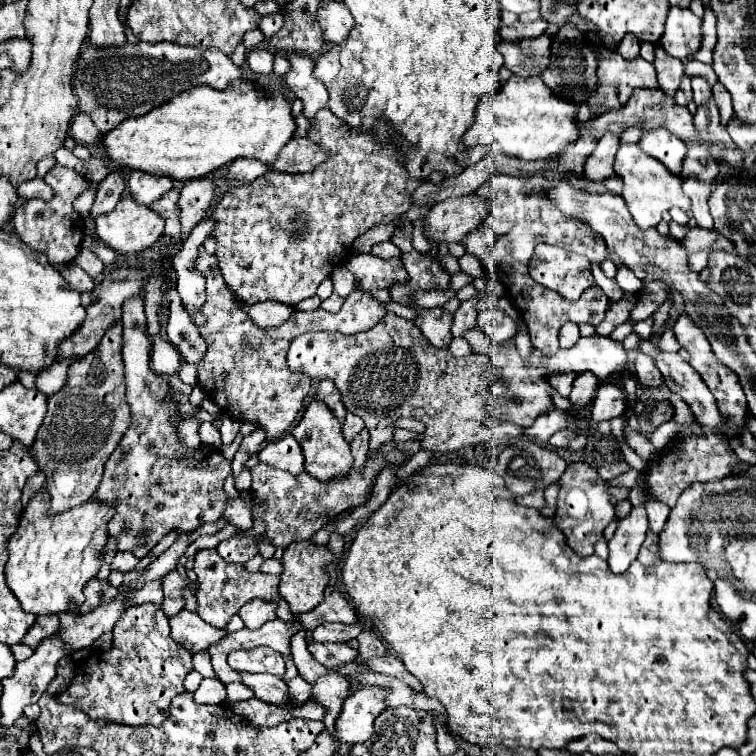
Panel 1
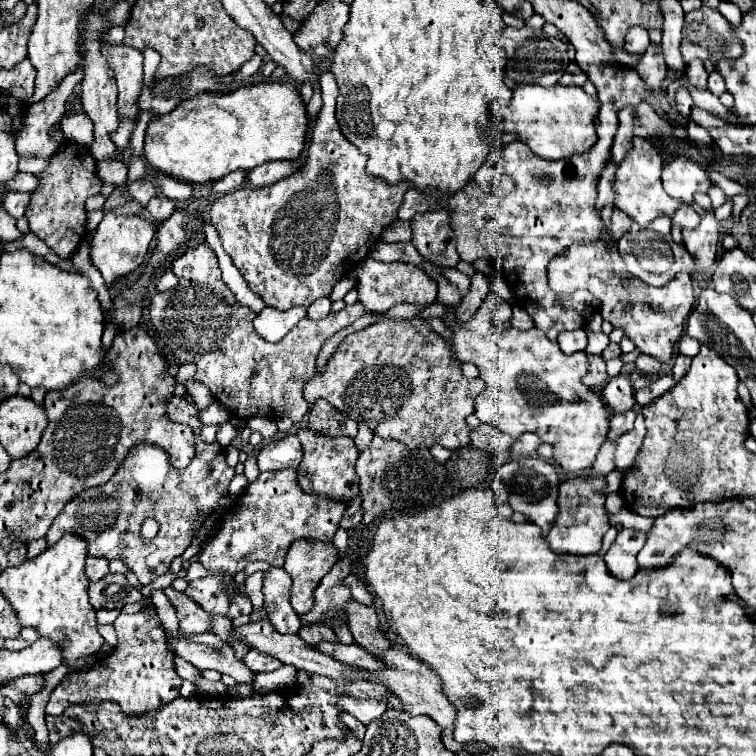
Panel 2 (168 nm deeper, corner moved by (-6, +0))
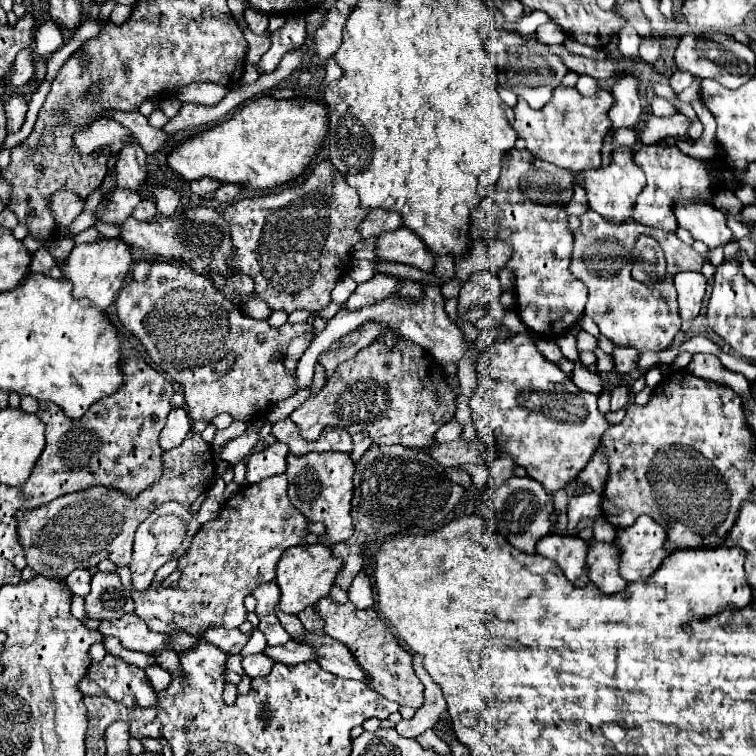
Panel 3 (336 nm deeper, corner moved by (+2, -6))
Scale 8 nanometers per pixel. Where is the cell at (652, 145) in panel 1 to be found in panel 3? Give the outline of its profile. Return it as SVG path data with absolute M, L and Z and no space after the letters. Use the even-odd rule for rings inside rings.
M701 202L679 204L675 208L675 216L679 226L689 230L691 236L703 242L707 248L725 246L733 240L733 234L727 228L725 214L715 206L701 204Z

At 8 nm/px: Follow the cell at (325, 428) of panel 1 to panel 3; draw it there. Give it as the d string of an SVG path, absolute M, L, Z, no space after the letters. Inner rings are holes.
M321 452L321 454L305 454L305 456L289 454L287 458L285 474L289 480L289 500L307 520L325 524L325 534L329 544L345 542L353 534L353 518L351 518L353 472L355 472L355 464L351 456L343 452Z

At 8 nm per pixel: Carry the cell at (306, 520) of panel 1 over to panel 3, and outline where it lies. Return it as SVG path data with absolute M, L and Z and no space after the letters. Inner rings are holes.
M271 476L255 486L241 488L233 498L223 504L219 516L207 522L191 542L189 552L179 560L179 582L175 588L163 586L163 582L151 582L147 592L131 588L131 598L135 602L135 614L147 622L153 632L173 634L187 632L195 638L201 638L205 628L223 626L237 628L247 620L247 610L243 606L245 596L249 596L259 584L275 580L275 566L281 554L297 544L303 544L307 534L307 518L289 502L287 498L287 476Z

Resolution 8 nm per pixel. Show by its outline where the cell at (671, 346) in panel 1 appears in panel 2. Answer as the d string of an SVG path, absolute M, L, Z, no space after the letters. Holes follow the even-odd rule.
M683 336L679 340L679 352L685 354L685 356L695 356L699 352L699 342L693 340L693 338L689 338L689 336Z

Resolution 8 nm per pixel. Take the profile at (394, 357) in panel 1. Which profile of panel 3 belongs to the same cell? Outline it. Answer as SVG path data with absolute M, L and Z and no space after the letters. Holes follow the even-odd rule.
M401 338L395 348L375 342L339 364L321 392L307 398L291 414L291 422L307 442L315 442L323 428L339 426L349 434L365 432L375 444L401 444L427 450L435 442L435 430L453 416L453 388L447 384L441 366L423 348Z

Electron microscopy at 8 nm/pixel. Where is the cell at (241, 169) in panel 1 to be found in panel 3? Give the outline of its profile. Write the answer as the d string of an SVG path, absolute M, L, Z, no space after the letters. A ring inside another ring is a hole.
M199 178L199 180L191 182L191 192L195 192L197 196L203 196L207 192L215 192L217 188L219 188L219 182L211 180L211 178Z

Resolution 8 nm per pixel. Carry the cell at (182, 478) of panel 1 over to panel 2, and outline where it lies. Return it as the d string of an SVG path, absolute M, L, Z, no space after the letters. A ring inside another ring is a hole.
M171 396L167 400L167 418L189 424L195 434L197 450L187 468L175 470L163 448L149 446L147 442L133 446L107 484L83 490L63 508L47 532L47 544L57 542L69 530L89 542L89 556L123 560L143 586L165 574L173 558L181 556L191 544L195 528L201 526L227 496L229 482L235 476L235 470L225 462L225 450L221 444L207 444L199 438L201 422L197 412L199 408L195 402L189 402L187 398ZM145 518L155 518L161 526L159 536L155 536L147 546L141 544L139 538L139 528Z

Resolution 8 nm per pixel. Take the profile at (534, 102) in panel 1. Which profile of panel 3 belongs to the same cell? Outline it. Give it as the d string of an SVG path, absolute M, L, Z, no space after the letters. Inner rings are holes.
M559 86L553 92L553 98L549 104L545 104L541 110L533 110L527 106L523 98L517 100L515 122L513 128L519 138L525 140L527 150L559 168L567 168L571 172L581 172L589 168L601 166L601 144L605 134L611 128L609 110L615 104L615 98L609 90L599 88L595 96L581 96L577 88L571 86Z

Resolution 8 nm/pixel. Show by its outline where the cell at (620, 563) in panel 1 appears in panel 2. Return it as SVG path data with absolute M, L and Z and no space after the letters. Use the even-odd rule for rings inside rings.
M623 528L613 546L609 548L609 552L603 556L609 572L619 578L619 580L629 580L631 576L637 574L639 570L639 564L635 562L639 550L643 548L643 538L647 538L645 532L639 532L639 530L629 530L629 528Z

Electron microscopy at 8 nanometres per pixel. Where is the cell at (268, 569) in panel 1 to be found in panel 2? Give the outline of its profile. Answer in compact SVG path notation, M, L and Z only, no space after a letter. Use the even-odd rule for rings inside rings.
M269 568L263 578L265 606L269 608L269 622L281 634L297 634L301 620L289 602L291 576L283 568Z

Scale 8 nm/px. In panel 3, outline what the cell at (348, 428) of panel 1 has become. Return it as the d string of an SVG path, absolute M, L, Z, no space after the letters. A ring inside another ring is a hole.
M363 432L355 434L355 436L353 436L353 452L351 452L353 462L359 462L361 456L371 448L371 444L373 444L373 440L371 440L367 434L363 434Z

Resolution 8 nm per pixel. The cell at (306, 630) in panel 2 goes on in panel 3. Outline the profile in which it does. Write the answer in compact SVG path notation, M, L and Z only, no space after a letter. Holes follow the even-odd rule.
M279 604L275 606L275 614L277 614L279 622L283 624L283 628L287 630L287 634L289 634L293 640L297 640L297 642L299 642L299 638L305 634L305 628L303 628L301 620L299 620L297 616L291 616L291 614L283 614L283 612L281 612L281 608L279 608Z

